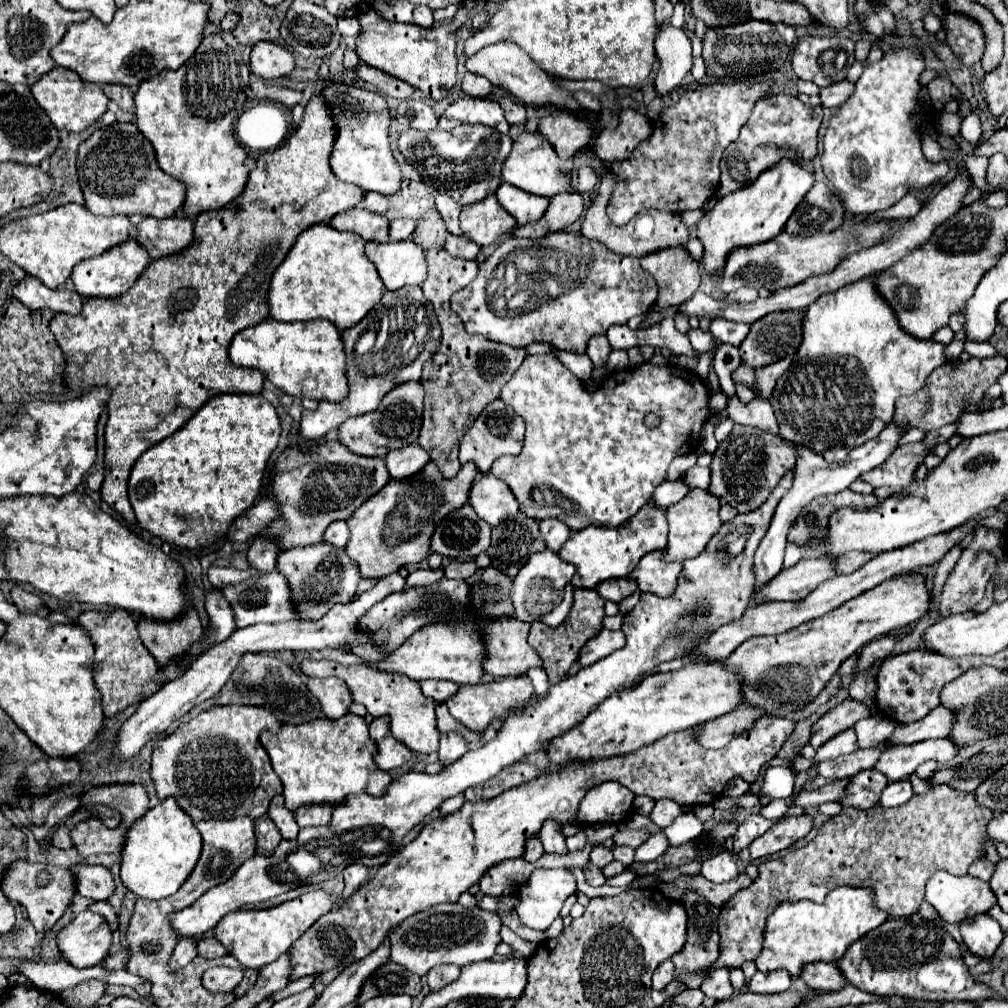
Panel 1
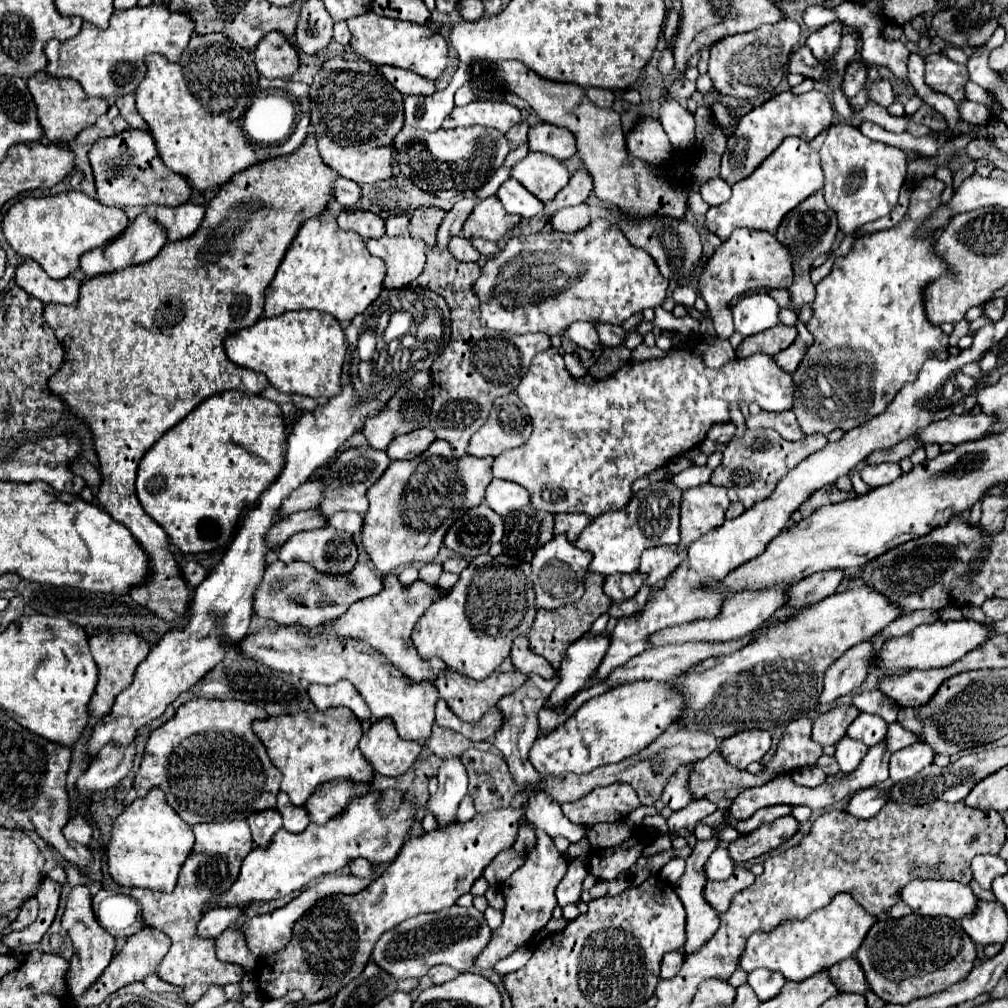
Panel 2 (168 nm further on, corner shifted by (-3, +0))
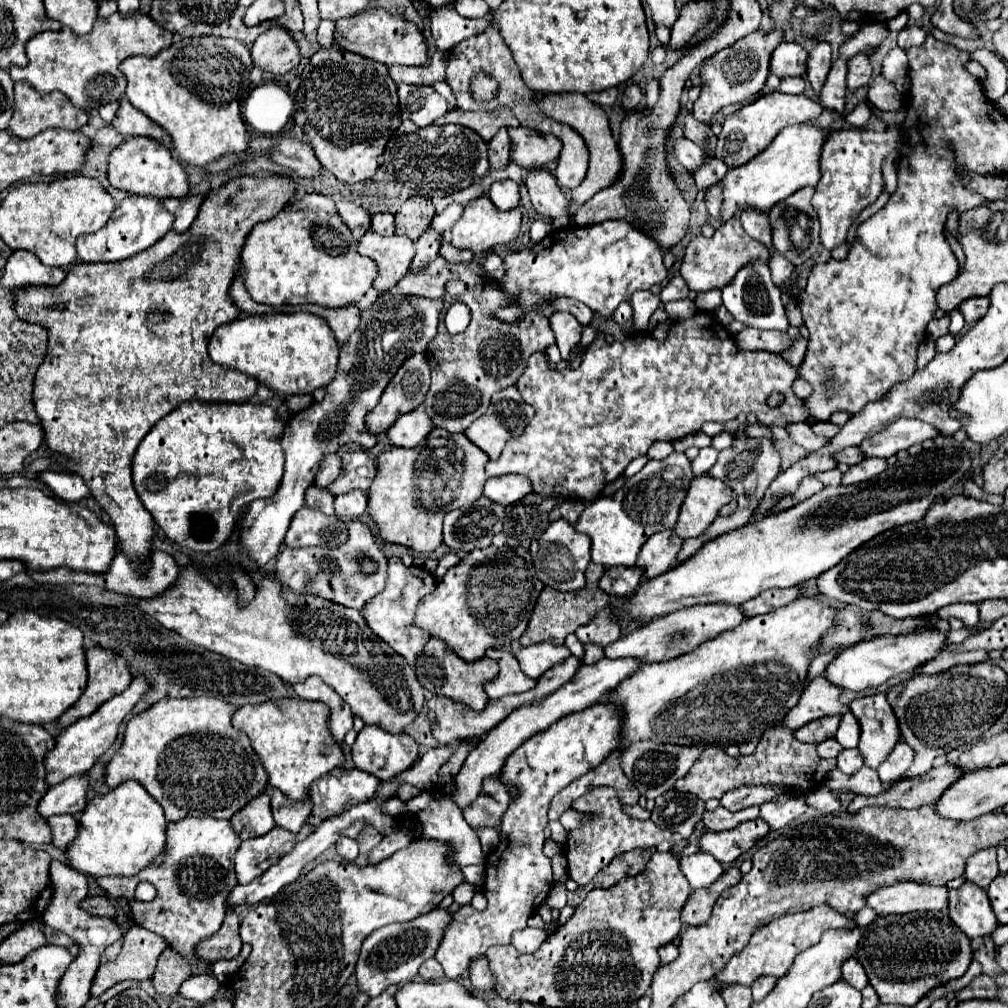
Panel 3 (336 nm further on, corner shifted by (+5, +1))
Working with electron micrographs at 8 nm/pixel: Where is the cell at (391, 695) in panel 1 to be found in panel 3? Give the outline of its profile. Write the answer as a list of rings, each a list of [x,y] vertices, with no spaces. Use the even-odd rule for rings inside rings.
[[[184,569],[180,571],[178,583],[170,587],[162,597],[156,599],[132,599],[136,601],[148,615],[152,615],[166,629],[174,629],[184,639],[202,645],[210,651],[216,651],[228,659],[240,661],[244,665],[262,667],[268,673],[278,675],[284,683],[302,683],[312,675],[318,675],[326,681],[338,695],[352,707],[352,713],[364,719],[366,725],[380,725],[386,731],[398,735],[404,733],[404,727],[410,725],[424,705],[424,687],[416,679],[414,667],[408,665],[398,653],[390,651],[386,643],[382,643],[372,631],[366,627],[360,611],[338,607],[336,603],[326,603],[326,599],[318,599],[312,595],[294,595],[292,591],[282,591],[280,583],[270,575],[266,579],[258,579],[260,589],[256,597],[240,607],[232,587],[226,581],[226,573],[220,573],[222,585],[214,587],[204,571]]]

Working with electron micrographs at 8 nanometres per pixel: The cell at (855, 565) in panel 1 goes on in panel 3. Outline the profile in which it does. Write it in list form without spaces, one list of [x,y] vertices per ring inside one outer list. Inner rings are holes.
[[[790,587],[790,589],[770,589],[770,591],[764,591],[762,595],[746,601],[742,605],[742,609],[746,611],[748,617],[754,617],[754,615],[762,615],[762,613],[770,613],[778,607],[784,607],[786,603],[794,601],[796,597],[800,595],[800,589],[798,587]]]

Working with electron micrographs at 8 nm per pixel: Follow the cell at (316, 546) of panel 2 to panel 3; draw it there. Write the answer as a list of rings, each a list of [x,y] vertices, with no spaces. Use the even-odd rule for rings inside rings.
[[[302,507],[284,537],[286,547],[316,547],[326,545],[330,549],[336,549],[338,545],[348,541],[348,529],[338,517],[326,517],[320,511],[310,511],[308,507]]]

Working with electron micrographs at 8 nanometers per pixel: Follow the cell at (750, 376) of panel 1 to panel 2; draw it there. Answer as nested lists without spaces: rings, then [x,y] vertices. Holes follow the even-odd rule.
[[[692,342],[690,348],[688,346],[678,346],[678,348],[672,348],[664,358],[650,358],[650,360],[642,360],[642,362],[626,362],[624,366],[620,366],[612,376],[604,378],[604,380],[596,380],[594,384],[582,384],[578,382],[576,378],[572,378],[564,366],[564,360],[562,356],[558,354],[556,348],[548,348],[544,352],[540,352],[538,356],[534,356],[526,376],[522,378],[520,386],[516,388],[516,394],[520,396],[520,400],[526,404],[528,408],[528,414],[532,418],[532,436],[528,438],[528,442],[524,442],[522,446],[514,448],[514,450],[506,450],[502,452],[498,458],[494,458],[494,466],[492,466],[492,472],[494,472],[494,478],[502,478],[502,480],[510,480],[510,482],[516,482],[520,486],[524,486],[530,496],[532,496],[532,504],[534,508],[538,510],[546,510],[546,512],[554,512],[554,514],[560,514],[560,512],[586,512],[590,518],[596,518],[600,516],[602,512],[608,512],[608,510],[620,510],[624,508],[630,498],[632,498],[632,482],[660,466],[664,466],[666,462],[674,460],[674,458],[680,458],[682,454],[686,454],[688,450],[696,448],[708,434],[710,426],[718,424],[718,422],[730,422],[730,402],[756,402],[762,410],[766,412],[784,412],[784,410],[792,410],[794,406],[794,382],[792,382],[792,376],[788,372],[784,372],[782,368],[778,368],[778,364],[774,362],[772,356],[766,356],[766,354],[754,354],[750,358],[742,358],[742,360],[730,360],[728,364],[724,364],[722,368],[714,370],[714,368],[706,368],[704,362],[702,362],[702,354],[698,350],[698,344]]]

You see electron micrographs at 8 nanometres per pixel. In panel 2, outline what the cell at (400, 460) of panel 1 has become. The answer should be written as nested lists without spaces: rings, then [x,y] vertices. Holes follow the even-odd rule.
[[[418,428],[414,432],[408,432],[406,436],[396,436],[390,442],[390,448],[386,450],[386,454],[390,460],[410,460],[410,458],[422,454],[434,440],[436,440],[436,436],[432,430]]]

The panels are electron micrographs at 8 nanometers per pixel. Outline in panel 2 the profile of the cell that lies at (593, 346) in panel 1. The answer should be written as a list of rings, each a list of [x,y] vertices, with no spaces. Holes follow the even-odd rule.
[[[574,322],[570,324],[570,328],[566,328],[564,336],[562,338],[568,338],[570,342],[594,352],[598,348],[598,334],[596,334],[596,328],[590,324],[590,322]]]

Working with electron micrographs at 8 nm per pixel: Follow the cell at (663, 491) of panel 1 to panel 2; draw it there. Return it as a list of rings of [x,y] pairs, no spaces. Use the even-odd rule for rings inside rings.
[[[690,466],[686,470],[682,470],[680,474],[676,474],[672,480],[676,482],[676,486],[680,490],[688,490],[688,488],[694,488],[694,486],[700,486],[700,484],[706,484],[712,476],[712,470],[708,466]]]

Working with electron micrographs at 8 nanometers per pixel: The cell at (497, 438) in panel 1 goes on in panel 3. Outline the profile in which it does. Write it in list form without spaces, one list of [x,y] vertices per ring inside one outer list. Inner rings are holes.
[[[508,387],[508,389],[498,391],[498,393],[492,397],[488,411],[486,411],[480,419],[476,419],[476,421],[464,431],[464,435],[466,435],[476,447],[480,447],[490,459],[498,459],[500,453],[502,453],[502,449],[504,449],[504,445],[506,445],[506,441],[512,439],[512,437],[522,435],[522,431],[526,429],[526,425],[530,423],[532,417],[534,417],[534,409],[532,409],[528,403],[522,401],[522,397],[520,397],[520,393],[518,393],[516,387]]]

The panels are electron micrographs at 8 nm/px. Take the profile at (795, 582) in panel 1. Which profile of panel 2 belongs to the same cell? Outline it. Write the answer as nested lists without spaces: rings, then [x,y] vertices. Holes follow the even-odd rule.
[[[768,588],[762,592],[732,594],[722,602],[720,614],[716,618],[694,620],[690,624],[678,624],[674,628],[666,628],[666,630],[650,636],[650,644],[652,646],[666,646],[666,644],[686,644],[686,642],[730,642],[730,640],[738,640],[750,632],[760,630],[770,620],[770,616],[786,600],[786,590],[788,588]]]

